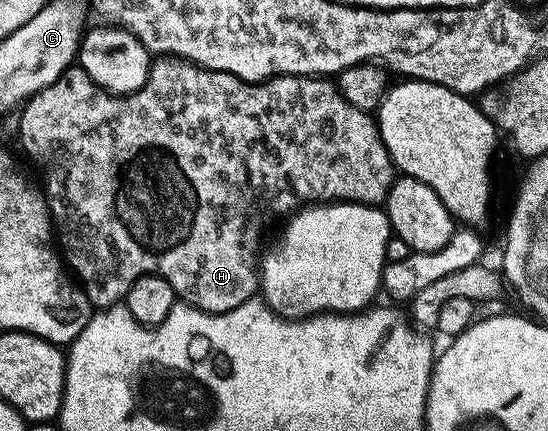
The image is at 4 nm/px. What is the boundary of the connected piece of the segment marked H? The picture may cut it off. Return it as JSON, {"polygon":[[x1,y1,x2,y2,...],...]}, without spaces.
{"polygon":[[160,57,148,68,148,79,137,91,113,95,98,86,82,68,73,65,46,89,23,104,20,115,20,143,24,151,44,170,43,190,52,212,55,234,62,258,81,287,88,292,93,308,117,306,128,294,130,285,143,275,160,275,174,289,177,300,210,313,226,313,260,291,262,250,260,238,275,219,291,216,301,205,319,205,333,201,380,205,387,200,398,172,380,136,377,120,369,112,346,101,331,78,314,75,277,75,263,83,247,83,225,71,211,71,177,57]]}

